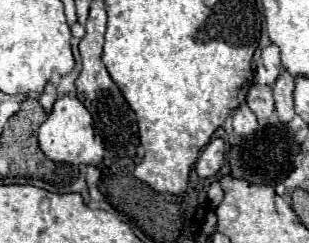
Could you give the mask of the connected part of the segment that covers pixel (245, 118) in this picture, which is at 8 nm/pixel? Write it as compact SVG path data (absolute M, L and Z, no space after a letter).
M242 103L238 109L234 109L232 125L234 125L234 133L240 137L252 135L258 129L258 121L246 103Z

